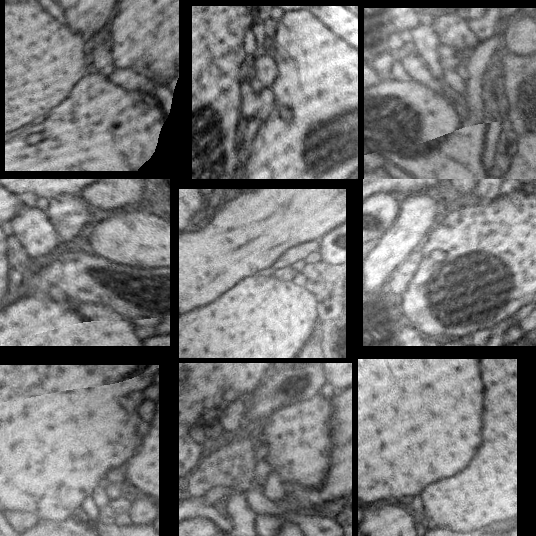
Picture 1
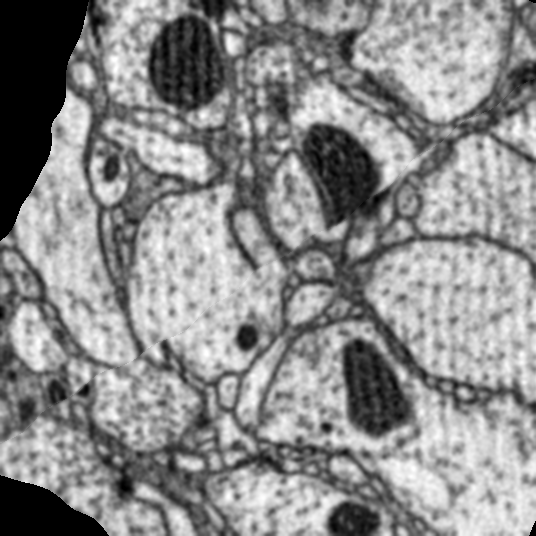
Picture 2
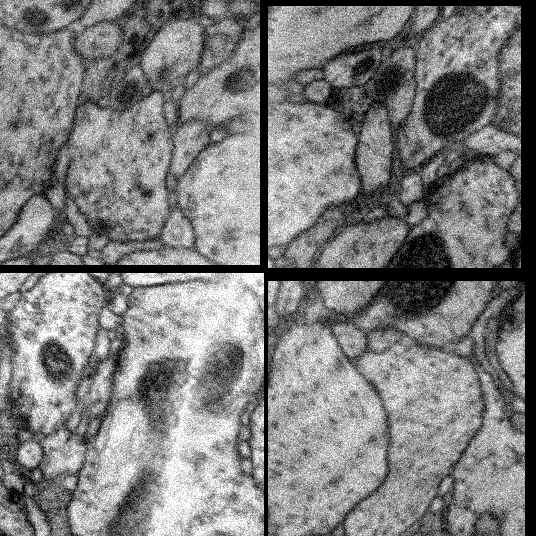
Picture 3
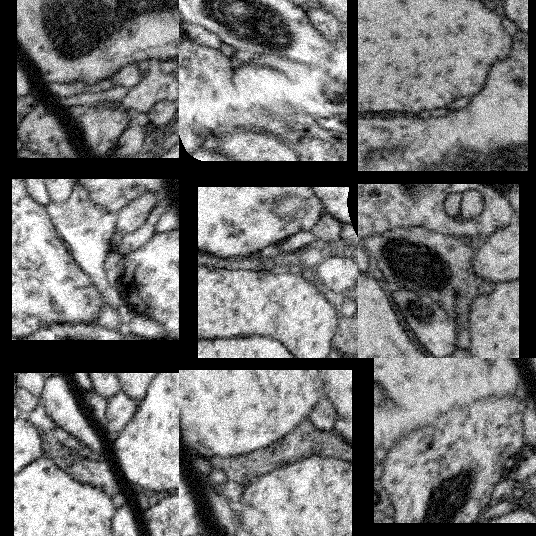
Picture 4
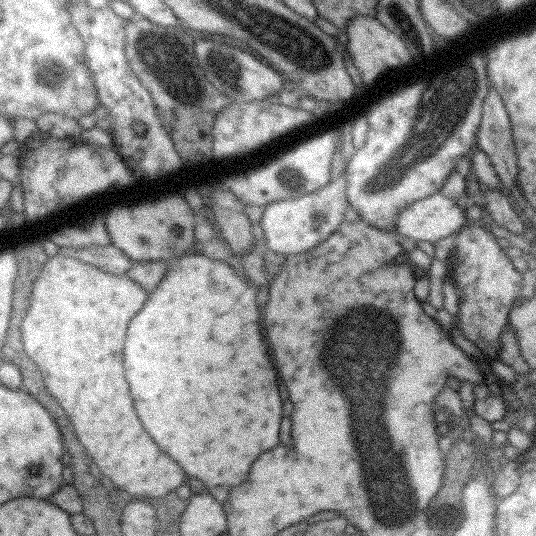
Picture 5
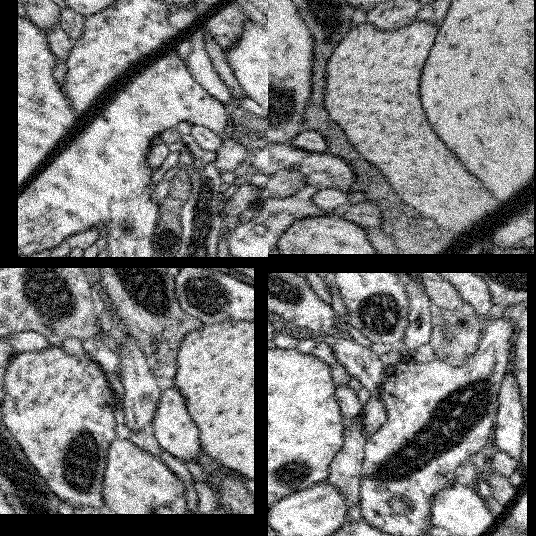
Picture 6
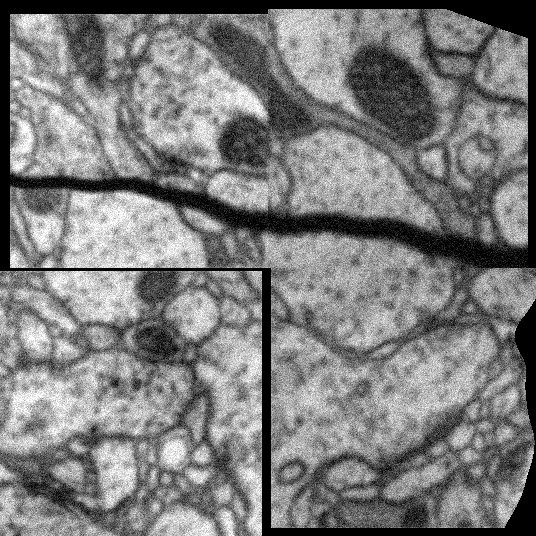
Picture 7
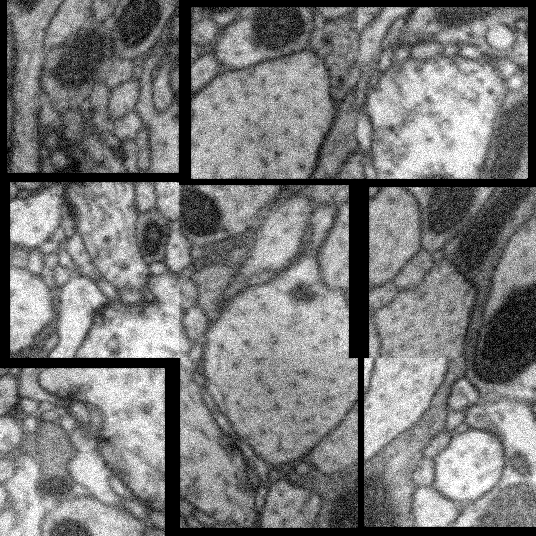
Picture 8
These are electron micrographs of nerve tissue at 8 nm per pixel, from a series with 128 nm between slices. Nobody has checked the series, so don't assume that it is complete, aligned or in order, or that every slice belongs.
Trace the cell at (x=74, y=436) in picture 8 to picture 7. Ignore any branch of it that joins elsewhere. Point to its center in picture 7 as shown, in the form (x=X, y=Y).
(x=413, y=483)

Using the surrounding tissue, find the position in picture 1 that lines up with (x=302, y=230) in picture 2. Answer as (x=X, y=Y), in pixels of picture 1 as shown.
(x=119, y=247)

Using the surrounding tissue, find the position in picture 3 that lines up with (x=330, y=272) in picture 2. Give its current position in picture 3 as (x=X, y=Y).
(x=297, y=295)

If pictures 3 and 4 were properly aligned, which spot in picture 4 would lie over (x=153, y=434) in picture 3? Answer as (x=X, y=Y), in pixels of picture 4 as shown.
(x=120, y=10)

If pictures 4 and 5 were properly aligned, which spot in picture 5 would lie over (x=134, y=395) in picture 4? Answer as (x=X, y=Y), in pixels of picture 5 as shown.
(x=149, y=294)

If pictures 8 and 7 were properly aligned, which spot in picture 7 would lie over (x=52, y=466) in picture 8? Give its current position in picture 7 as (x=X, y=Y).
(x=392, y=517)

